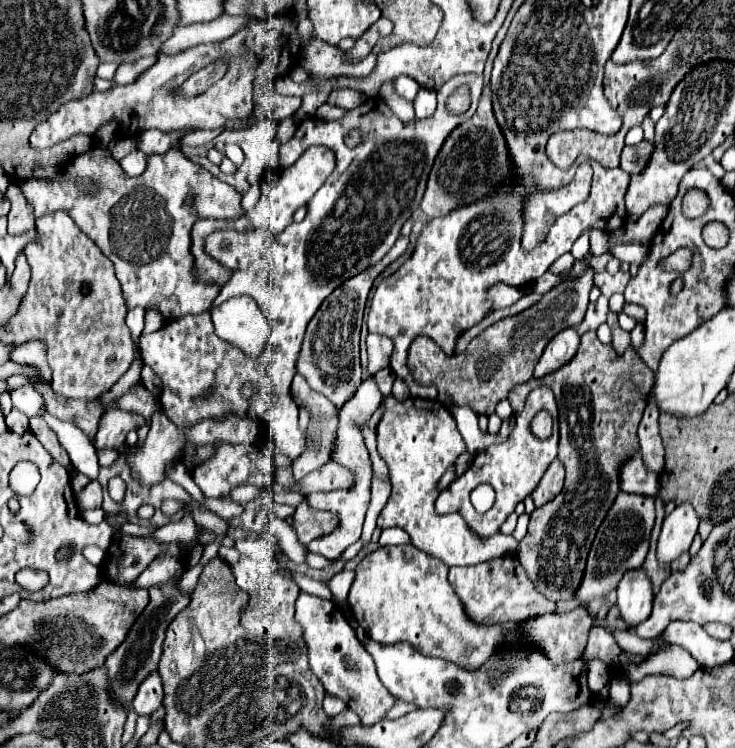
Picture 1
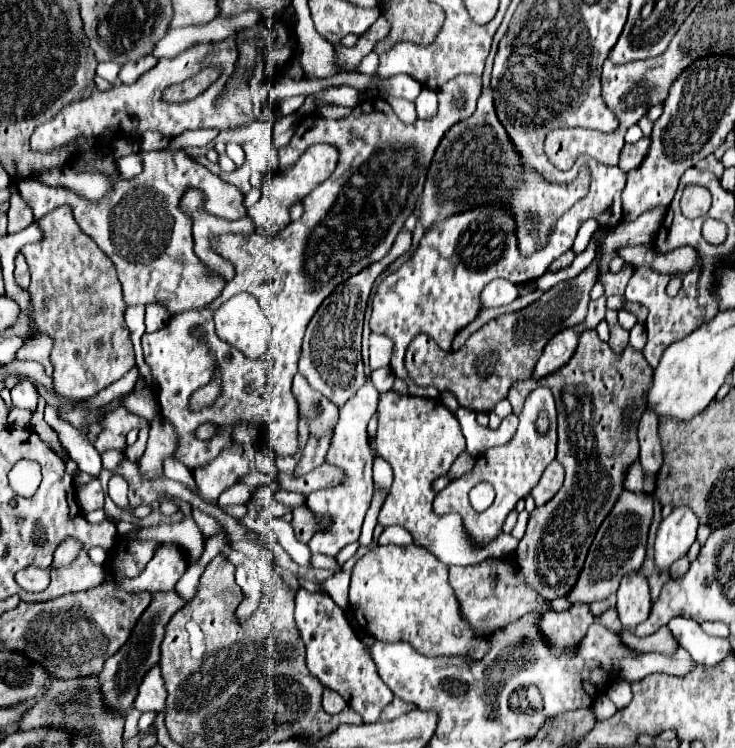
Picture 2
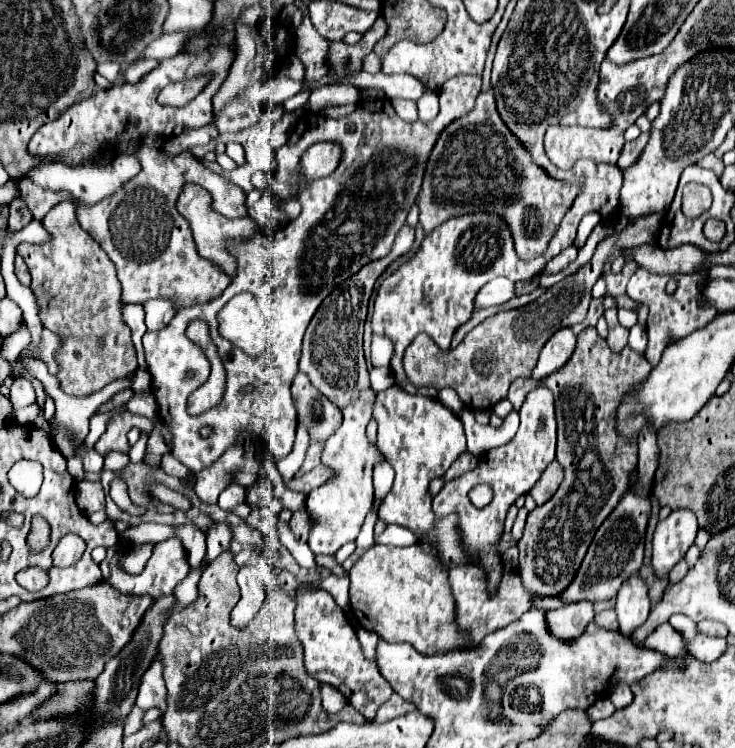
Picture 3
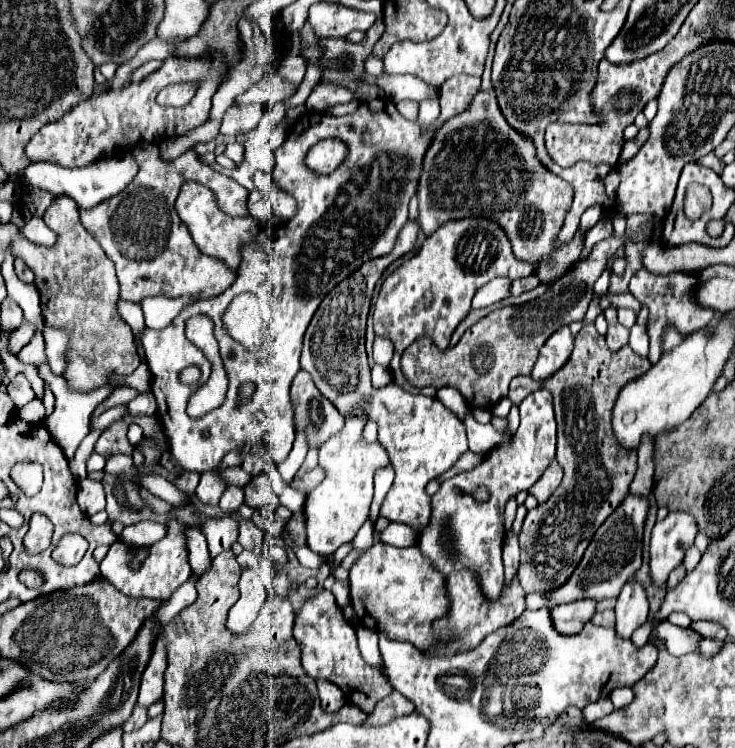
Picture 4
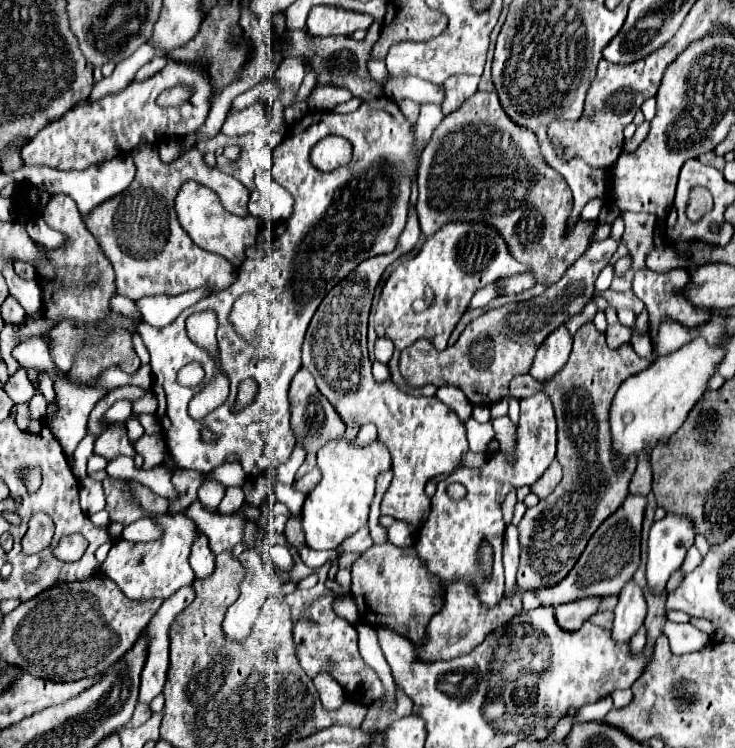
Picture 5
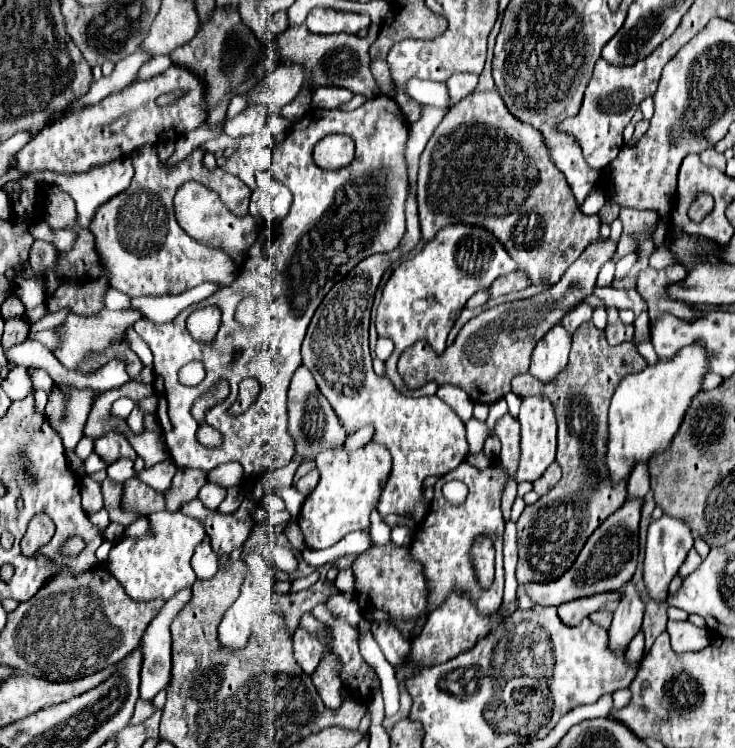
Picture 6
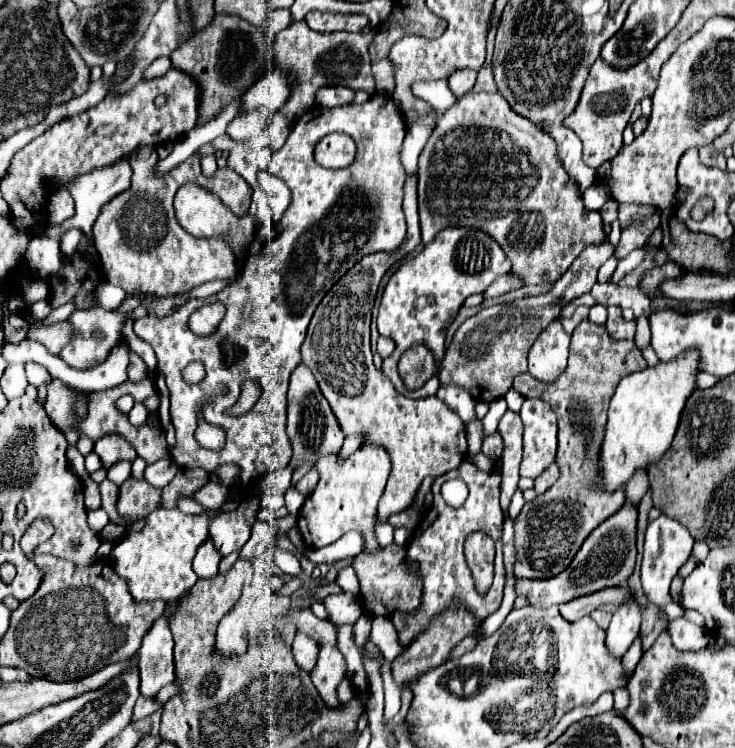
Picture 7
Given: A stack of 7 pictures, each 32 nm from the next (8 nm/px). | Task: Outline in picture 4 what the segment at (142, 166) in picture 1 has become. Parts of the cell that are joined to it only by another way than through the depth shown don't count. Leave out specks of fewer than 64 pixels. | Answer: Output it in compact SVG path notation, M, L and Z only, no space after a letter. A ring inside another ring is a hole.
M116 154L112 158L102 158L84 168L64 168L64 166L50 164L50 162L30 164L18 180L26 180L32 186L48 190L56 195L70 194L70 198L80 208L92 208L92 206L100 204L104 198L112 198L114 194L124 190L124 186L128 186L128 182L132 182L136 172L138 172L138 164L132 154Z

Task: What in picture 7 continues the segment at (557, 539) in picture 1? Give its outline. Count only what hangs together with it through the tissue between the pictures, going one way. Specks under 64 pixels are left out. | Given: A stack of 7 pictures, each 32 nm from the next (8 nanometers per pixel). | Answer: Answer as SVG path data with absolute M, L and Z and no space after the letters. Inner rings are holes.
M582 322L572 334L568 368L550 384L532 378L530 374L518 374L512 382L514 390L524 398L544 398L558 416L558 454L556 464L560 466L558 482L534 502L526 502L520 516L514 520L516 528L516 578L542 580L554 578L564 572L582 542L590 532L604 522L612 512L620 510L626 502L624 486L614 492L602 488L600 482L600 446L604 440L608 402L618 382L632 372L644 370L648 364L642 352L632 340L614 342L606 326ZM584 424L590 424L590 432ZM574 548L574 556L572 556Z

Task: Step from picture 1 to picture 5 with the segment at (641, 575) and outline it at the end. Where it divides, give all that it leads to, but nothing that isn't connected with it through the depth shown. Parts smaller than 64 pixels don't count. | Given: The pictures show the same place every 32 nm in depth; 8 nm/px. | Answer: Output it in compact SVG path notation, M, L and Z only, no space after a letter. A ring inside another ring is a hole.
M630 580L620 596L618 596L618 604L616 604L616 618L614 618L614 638L616 642L628 642L632 638L632 634L644 624L646 618L646 600L642 594L642 588Z

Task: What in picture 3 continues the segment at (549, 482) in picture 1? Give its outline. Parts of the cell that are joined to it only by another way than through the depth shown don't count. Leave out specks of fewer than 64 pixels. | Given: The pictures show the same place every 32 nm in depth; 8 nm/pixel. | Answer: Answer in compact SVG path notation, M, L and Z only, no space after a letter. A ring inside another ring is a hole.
M554 460L554 462L544 470L544 474L542 474L542 478L536 482L536 486L530 490L530 496L534 496L536 504L540 506L540 504L548 502L548 500L554 496L554 492L560 488L560 484L562 484L562 466Z

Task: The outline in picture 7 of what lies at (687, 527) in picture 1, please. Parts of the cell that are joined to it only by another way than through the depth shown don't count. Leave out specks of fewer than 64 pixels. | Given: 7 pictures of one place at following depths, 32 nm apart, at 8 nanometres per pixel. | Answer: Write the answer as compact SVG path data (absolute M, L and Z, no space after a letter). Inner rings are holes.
M660 516L658 520L652 520L648 524L646 542L644 542L644 558L642 558L642 586L650 602L662 606L670 616L678 614L678 618L683 615L683 610L672 602L670 582L678 574L678 568L688 560L692 552L692 544L694 544L694 538L690 536L688 528L668 516Z

